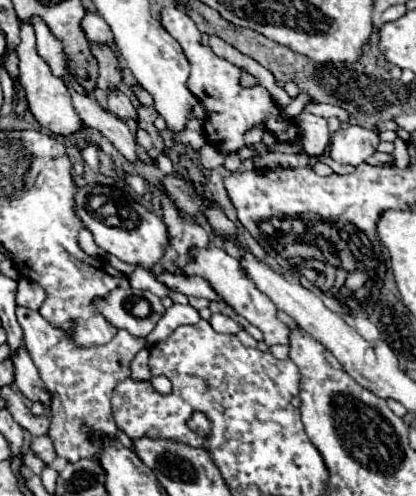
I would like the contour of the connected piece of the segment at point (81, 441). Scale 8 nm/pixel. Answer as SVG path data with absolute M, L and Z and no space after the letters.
M172 304L146 338L138 338L126 330L118 330L108 344L92 348L74 346L64 334L58 334L58 330L54 330L36 310L16 306L16 320L24 332L24 346L38 368L46 392L50 394L48 436L54 442L56 454L60 458L68 462L78 462L82 458L94 456L94 446L90 446L90 442L86 442L86 434L82 434L82 422L86 422L86 426L94 426L94 430L102 430L102 434L116 436L118 428L112 418L110 396L114 392L114 386L130 376L130 358L134 358L140 348L148 344L152 346L154 342L166 338L166 332L174 332L178 326L184 324L198 324L200 316L190 304Z

